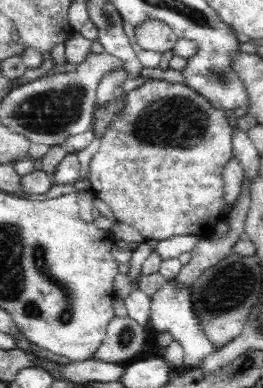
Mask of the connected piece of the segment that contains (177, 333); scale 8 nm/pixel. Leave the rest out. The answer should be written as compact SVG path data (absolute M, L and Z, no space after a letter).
M166 279L157 292L150 298L150 326L159 334L168 333L173 340L178 340L183 348L183 364L188 369L198 369L202 360L218 352L219 347L214 347L206 337L198 316L194 313L192 286L181 282L180 279Z

